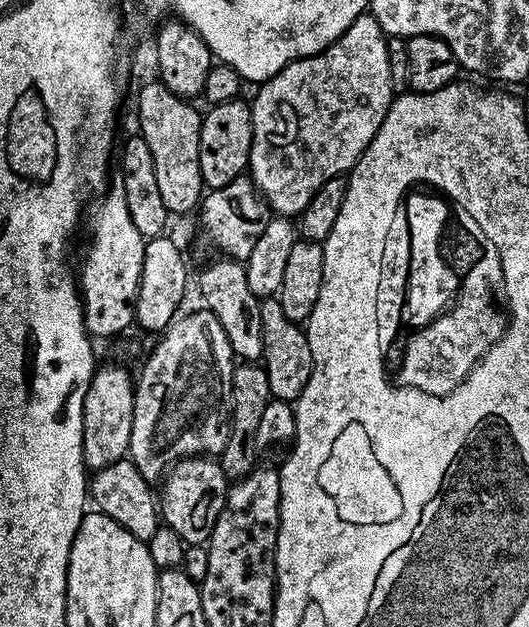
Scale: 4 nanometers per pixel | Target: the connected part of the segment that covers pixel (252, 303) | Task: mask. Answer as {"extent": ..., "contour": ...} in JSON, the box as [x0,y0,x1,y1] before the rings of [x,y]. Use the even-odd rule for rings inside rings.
{"extent":[198,259,264,363],"contour":[[[233,259],[214,261],[198,277],[198,289],[202,292],[201,304],[210,310],[216,319],[220,319],[220,327],[224,327],[224,335],[228,335],[228,343],[232,347],[235,358],[242,363],[261,362],[264,351],[264,322],[260,320],[262,301],[248,287],[246,266]]]}

